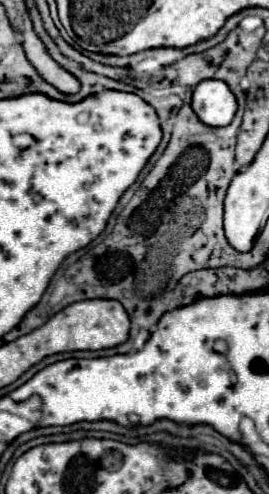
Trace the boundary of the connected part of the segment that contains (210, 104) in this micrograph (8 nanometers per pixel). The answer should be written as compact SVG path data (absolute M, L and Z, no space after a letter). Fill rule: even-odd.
M201 81L193 89L193 111L209 127L227 127L237 111L237 101L223 81Z

